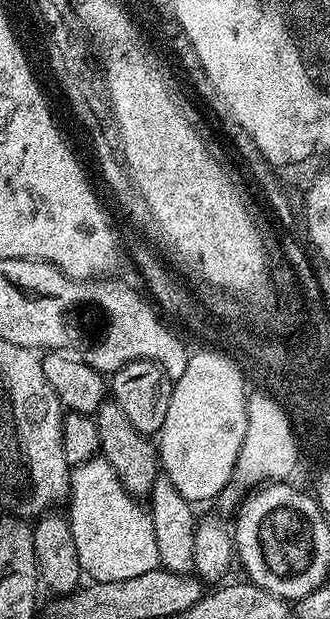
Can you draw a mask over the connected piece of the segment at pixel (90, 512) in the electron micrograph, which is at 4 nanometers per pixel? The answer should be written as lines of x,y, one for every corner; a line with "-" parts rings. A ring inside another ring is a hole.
96,458
72,467
70,504
73,542
77,542
77,558
88,581
125,582
125,578
137,578
160,567
150,511
139,508
140,501
121,486
121,478
108,460

